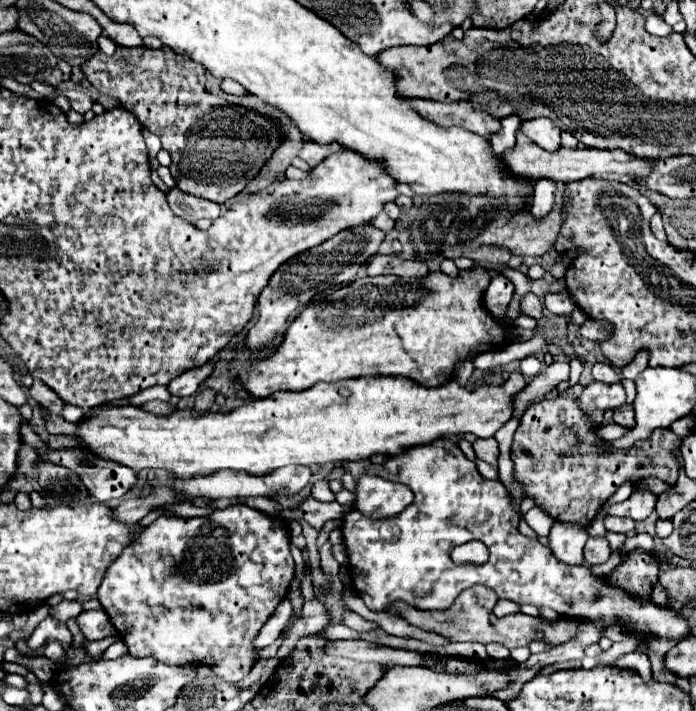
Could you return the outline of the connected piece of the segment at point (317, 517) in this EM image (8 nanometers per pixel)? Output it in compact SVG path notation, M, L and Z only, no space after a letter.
M313 497L305 499L301 505L292 507L291 512L295 518L302 516L309 525L313 525L317 531L323 529L323 525L331 519L337 519L337 517L344 516L347 509L343 505L339 505L337 501L329 501L329 503L323 503L323 501L317 501Z

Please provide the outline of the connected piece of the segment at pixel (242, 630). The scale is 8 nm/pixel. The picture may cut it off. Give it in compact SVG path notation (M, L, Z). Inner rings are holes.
M231 505L227 509L215 511L211 517L199 517L199 519L159 517L155 523L145 527L143 533L131 545L127 545L123 549L123 553L111 563L111 569L107 569L107 575L97 591L97 599L133 657L155 657L157 661L161 661L165 665L187 665L187 663L209 665L215 669L215 675L221 677L223 681L237 683L259 661L259 657L255 657L253 639L259 635L261 627L271 619L271 615L275 613L281 599L285 599L285 595L289 593L289 583L291 583L293 575L295 575L295 561L289 551L289 531L287 531L285 521L279 517L271 517L263 511L251 509L247 505Z

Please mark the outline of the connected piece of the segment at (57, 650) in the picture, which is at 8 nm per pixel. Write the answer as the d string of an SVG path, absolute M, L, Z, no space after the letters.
M50 642L45 650L43 651L43 656L46 656L48 659L56 662L60 659L65 653L64 648L59 642Z

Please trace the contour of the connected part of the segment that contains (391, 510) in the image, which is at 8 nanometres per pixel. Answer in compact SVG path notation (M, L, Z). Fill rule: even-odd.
M363 475L355 489L355 509L373 521L395 517L411 503L413 493L407 485L383 477Z

